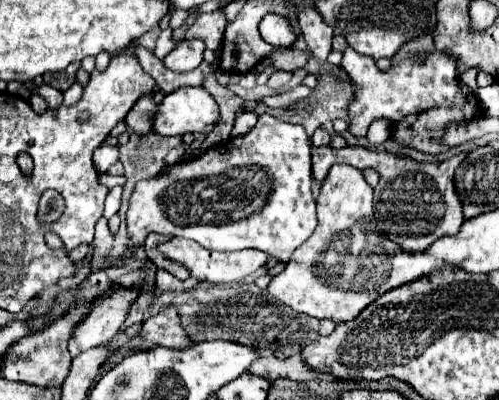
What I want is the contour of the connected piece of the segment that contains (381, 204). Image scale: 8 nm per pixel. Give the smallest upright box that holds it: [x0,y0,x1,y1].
[313,145,465,253]

